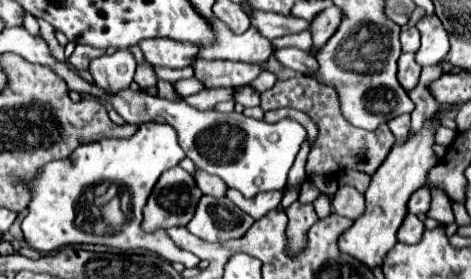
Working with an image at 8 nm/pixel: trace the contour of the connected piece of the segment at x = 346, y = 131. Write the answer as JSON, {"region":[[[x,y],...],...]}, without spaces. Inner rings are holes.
{"region":[[[299,75],[287,81],[279,81],[273,89],[261,93],[261,109],[279,109],[279,107],[295,107],[307,113],[319,129],[319,135],[309,151],[307,159],[307,175],[321,173],[321,175],[335,175],[341,169],[357,169],[373,175],[377,167],[383,163],[391,147],[395,145],[395,137],[387,125],[381,125],[377,131],[365,131],[349,121],[345,121],[341,113],[341,103],[337,91],[333,87],[321,85],[311,77]]]}

